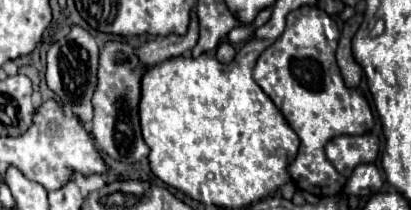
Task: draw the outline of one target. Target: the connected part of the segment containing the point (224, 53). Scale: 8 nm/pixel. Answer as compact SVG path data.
M221 42L221 44L217 46L217 60L219 60L219 62L227 64L227 62L233 60L233 56L235 56L235 48L233 48L229 42Z

